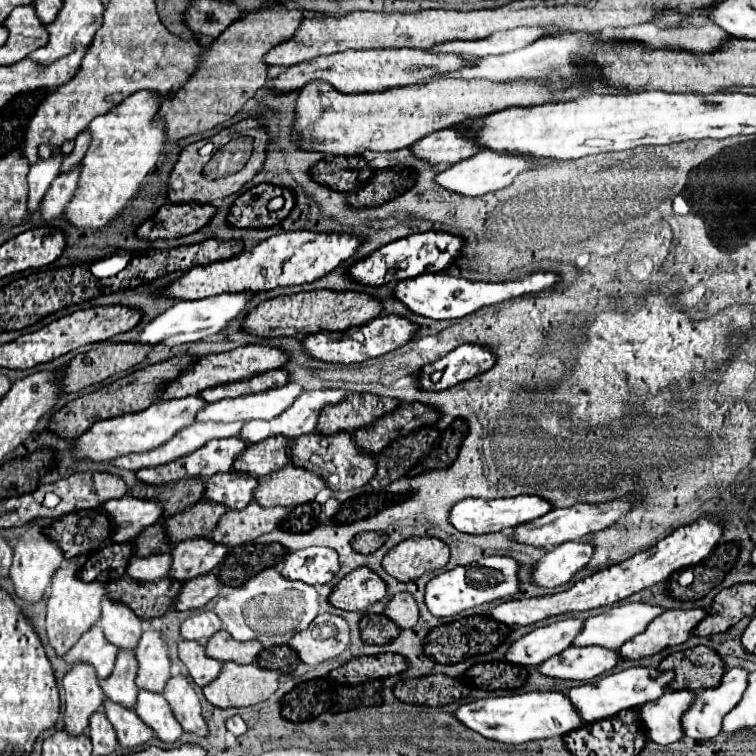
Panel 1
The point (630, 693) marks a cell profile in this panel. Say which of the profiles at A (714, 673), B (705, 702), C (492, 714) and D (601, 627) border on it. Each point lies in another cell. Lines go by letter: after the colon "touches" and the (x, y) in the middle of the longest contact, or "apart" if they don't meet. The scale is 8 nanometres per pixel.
A: touches (666, 671)
B: apart
C: touches (573, 707)
D: apart

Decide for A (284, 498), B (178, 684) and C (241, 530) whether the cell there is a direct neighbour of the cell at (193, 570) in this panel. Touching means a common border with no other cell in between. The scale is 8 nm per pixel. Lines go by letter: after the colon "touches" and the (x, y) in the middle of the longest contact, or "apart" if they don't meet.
A: apart
B: apart
C: touches (218, 543)

